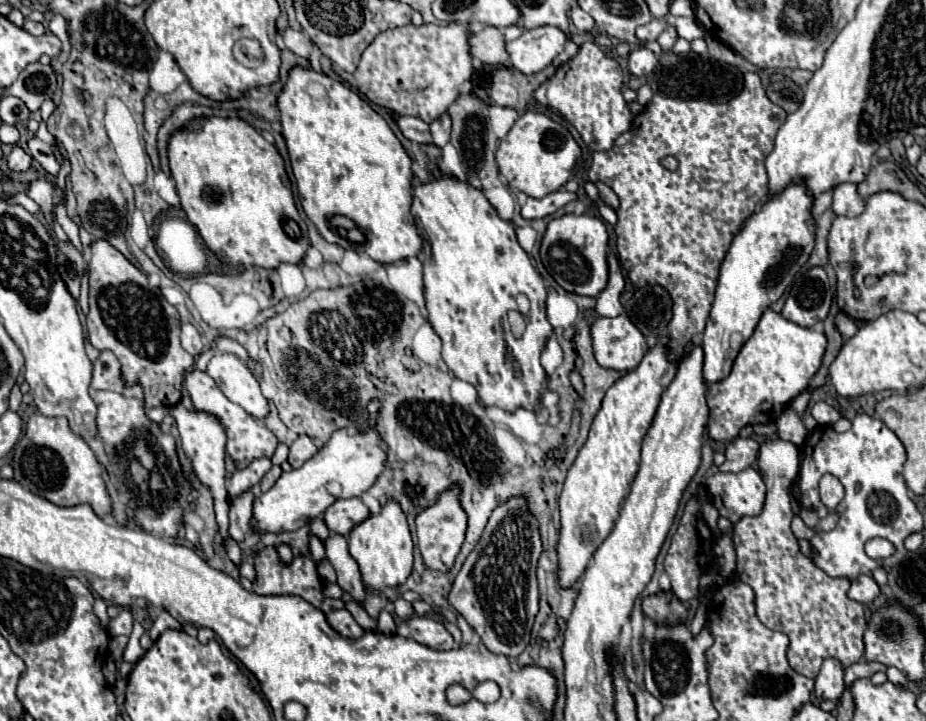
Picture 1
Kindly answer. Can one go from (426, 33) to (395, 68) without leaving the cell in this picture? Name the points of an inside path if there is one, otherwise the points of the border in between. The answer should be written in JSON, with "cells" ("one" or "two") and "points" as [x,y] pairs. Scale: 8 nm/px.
{"cells":"one","points":[[408,34],[388,51],[393,67]]}

